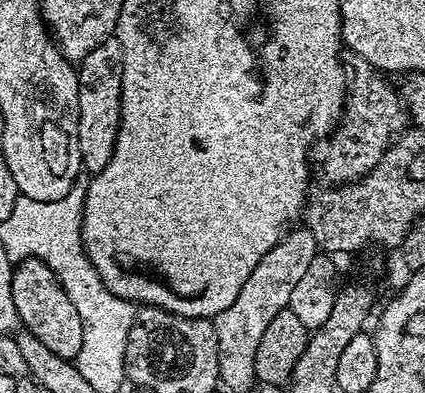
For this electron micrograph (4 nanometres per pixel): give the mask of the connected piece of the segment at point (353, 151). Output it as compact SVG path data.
M348 50L341 53L341 65L345 71L345 102L341 109L340 119L336 128L328 137L329 153L321 164L321 172L329 179L328 183L333 186L353 184L356 180L368 176L371 169L378 164L393 143L395 137L404 132L407 127L407 113L401 99L401 93L396 87L388 84L386 77L371 62L367 62L359 54Z

